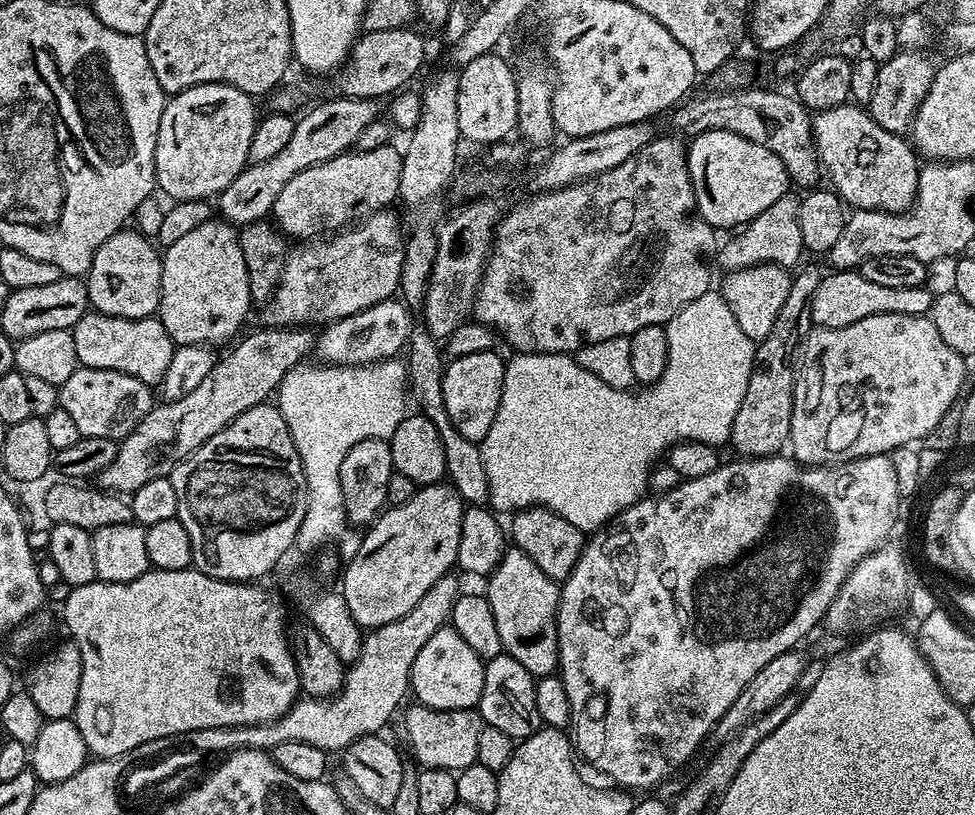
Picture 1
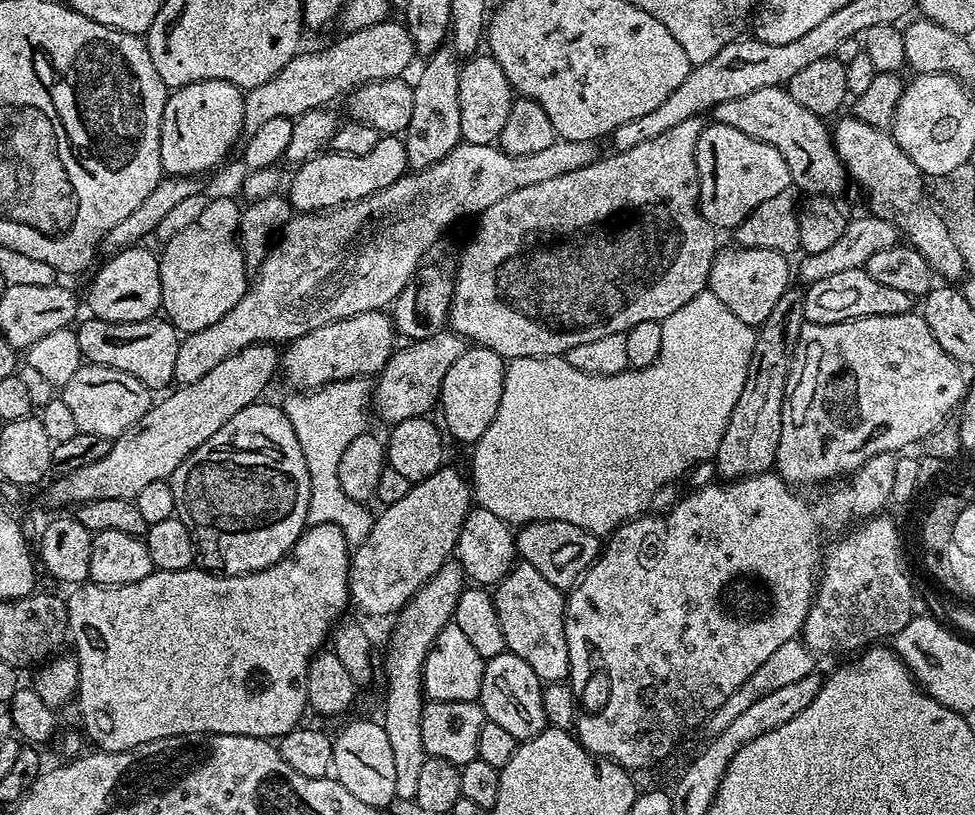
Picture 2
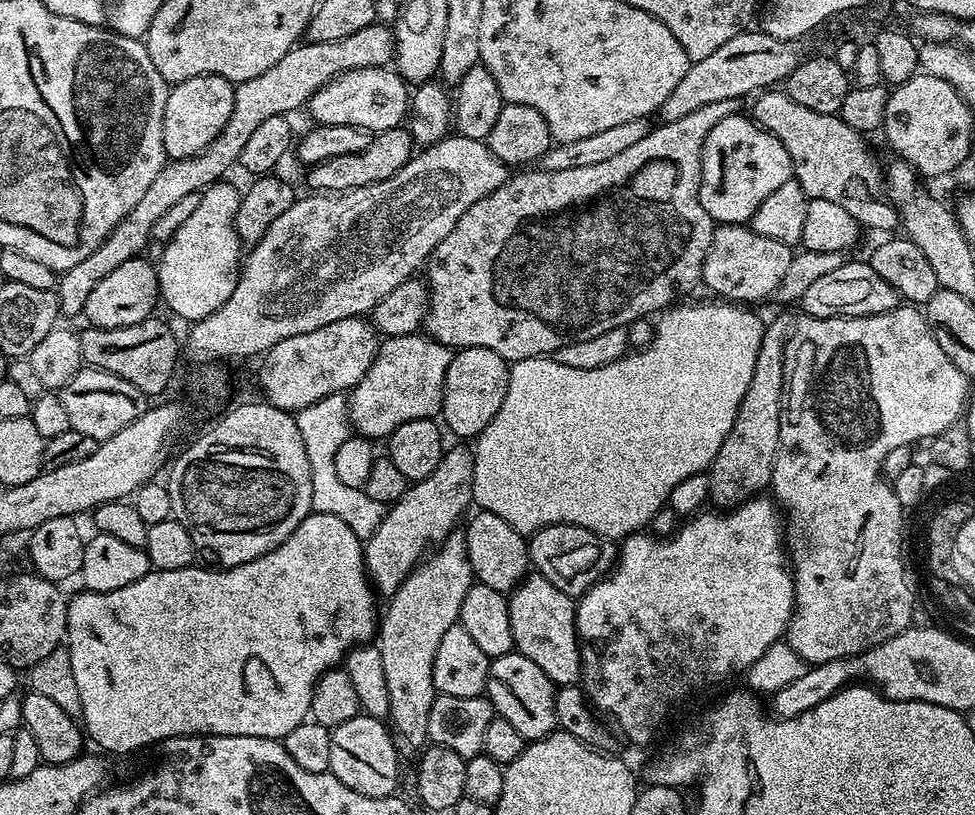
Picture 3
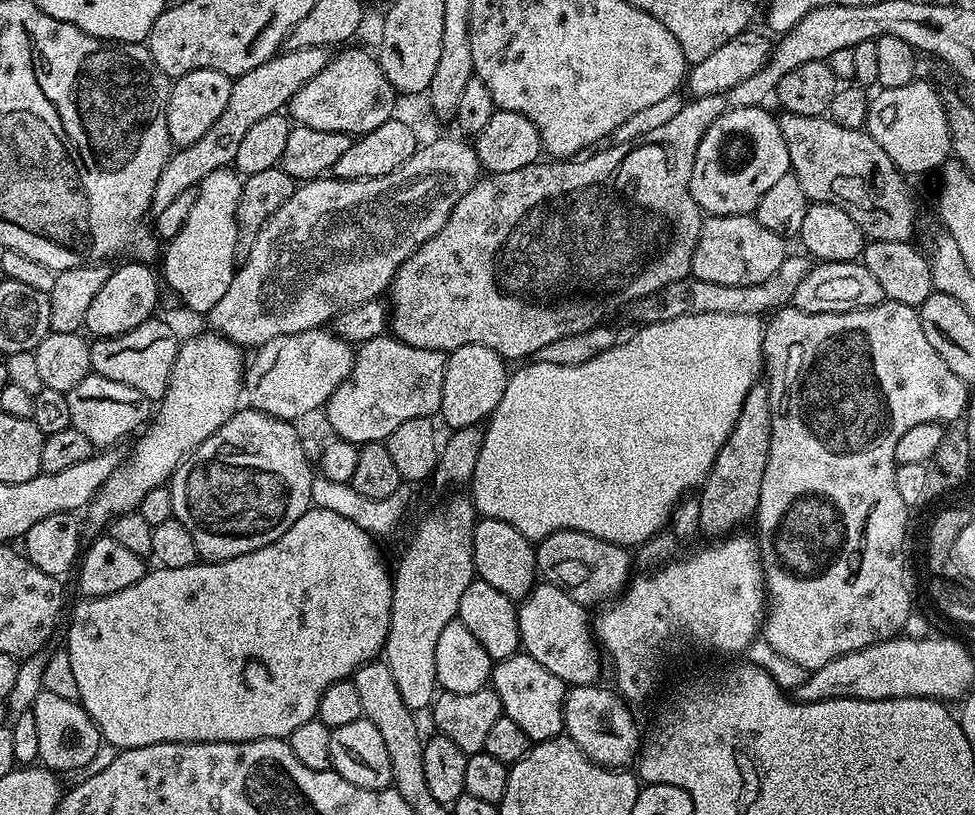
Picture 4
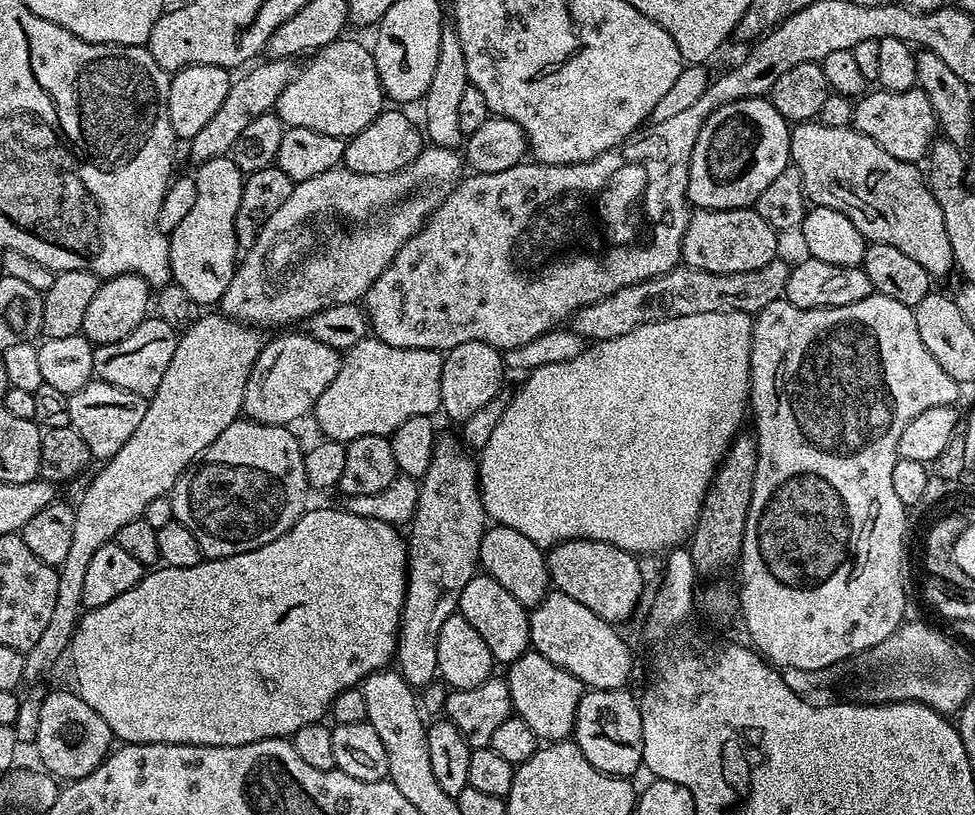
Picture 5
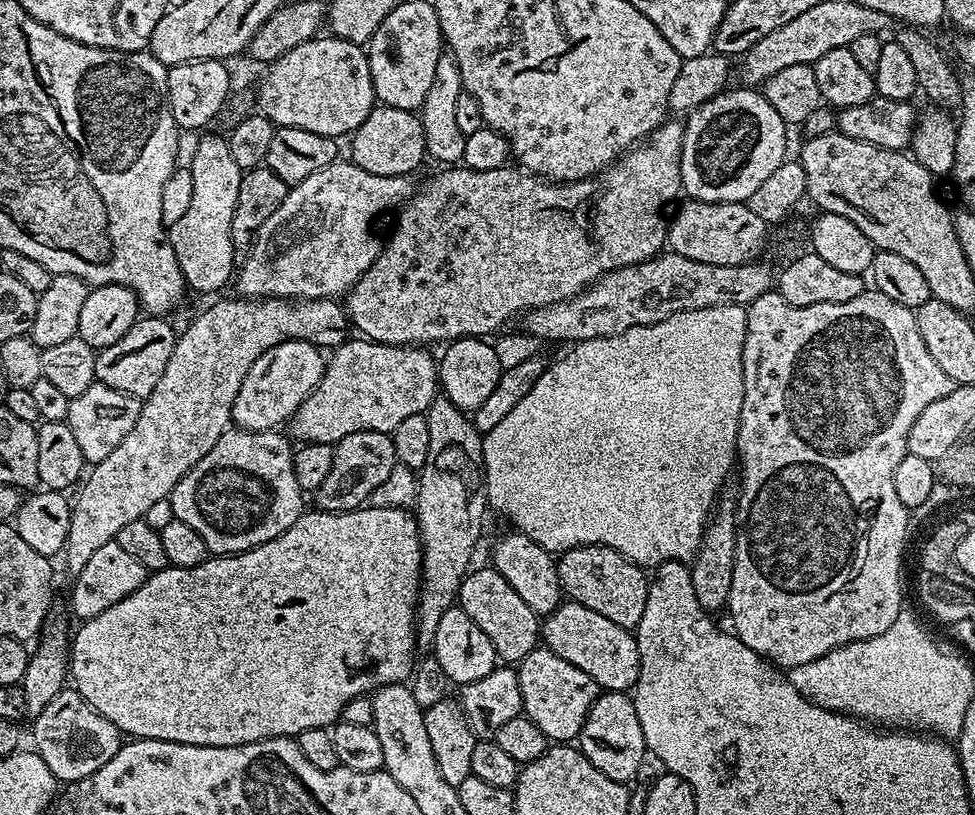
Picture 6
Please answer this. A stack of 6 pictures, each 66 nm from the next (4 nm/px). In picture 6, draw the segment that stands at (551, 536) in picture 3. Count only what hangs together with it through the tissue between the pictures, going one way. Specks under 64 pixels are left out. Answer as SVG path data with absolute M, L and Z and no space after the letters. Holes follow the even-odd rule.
M601 544L578 546L559 553L556 561L560 591L573 604L590 606L590 610L618 622L618 626L634 630L642 622L642 610L646 610L646 594L650 583L644 577L645 569L628 560L618 550Z

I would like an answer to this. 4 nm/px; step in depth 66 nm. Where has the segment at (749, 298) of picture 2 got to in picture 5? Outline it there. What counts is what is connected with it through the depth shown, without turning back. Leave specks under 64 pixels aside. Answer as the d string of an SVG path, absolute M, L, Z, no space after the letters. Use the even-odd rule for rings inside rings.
M755 207L726 210L696 208L688 218L680 258L687 267L706 270L710 274L746 274L746 270L762 270L762 266L777 259L776 239L778 239L776 229L770 226L770 222L766 222L766 218L762 218L762 214L756 212Z

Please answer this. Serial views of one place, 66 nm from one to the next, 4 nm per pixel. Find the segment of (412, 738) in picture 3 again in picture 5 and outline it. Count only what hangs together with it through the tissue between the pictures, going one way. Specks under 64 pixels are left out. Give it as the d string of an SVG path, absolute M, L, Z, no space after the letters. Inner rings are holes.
M444 435L437 439L434 454L430 458L430 470L426 470L426 474L419 481L418 506L407 529L409 532L406 532L408 585L404 595L404 609L400 615L400 633L396 639L394 664L404 681L416 690L420 690L423 684L430 683L432 679L437 679L438 633L442 630L442 622L446 622L446 618L457 615L462 590L466 590L466 582L470 582L470 578L477 575L480 547L486 527L477 461L473 457L471 460L468 457L469 449L457 437L456 440L452 436Z

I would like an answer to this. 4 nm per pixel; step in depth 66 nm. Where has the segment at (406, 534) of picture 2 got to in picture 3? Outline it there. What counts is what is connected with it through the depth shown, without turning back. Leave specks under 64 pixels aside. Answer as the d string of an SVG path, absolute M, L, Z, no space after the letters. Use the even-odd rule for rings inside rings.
M452 448L434 466L434 474L415 481L385 511L378 530L372 537L363 541L364 569L375 591L381 597L391 598L402 586L405 578L416 569L416 565L429 555L431 549L439 546L448 533L457 527L460 515L473 503L474 486L473 449Z

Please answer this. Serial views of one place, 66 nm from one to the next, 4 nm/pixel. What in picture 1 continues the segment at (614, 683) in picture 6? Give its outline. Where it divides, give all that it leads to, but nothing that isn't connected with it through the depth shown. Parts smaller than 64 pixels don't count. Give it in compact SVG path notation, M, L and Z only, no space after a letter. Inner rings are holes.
M515 546L505 551L486 583L486 595L490 610L494 610L494 622L498 626L498 638L502 638L504 652L512 656L514 662L522 662L534 677L553 675L560 663L556 611L561 585L542 574L542 569L530 559L530 554Z

